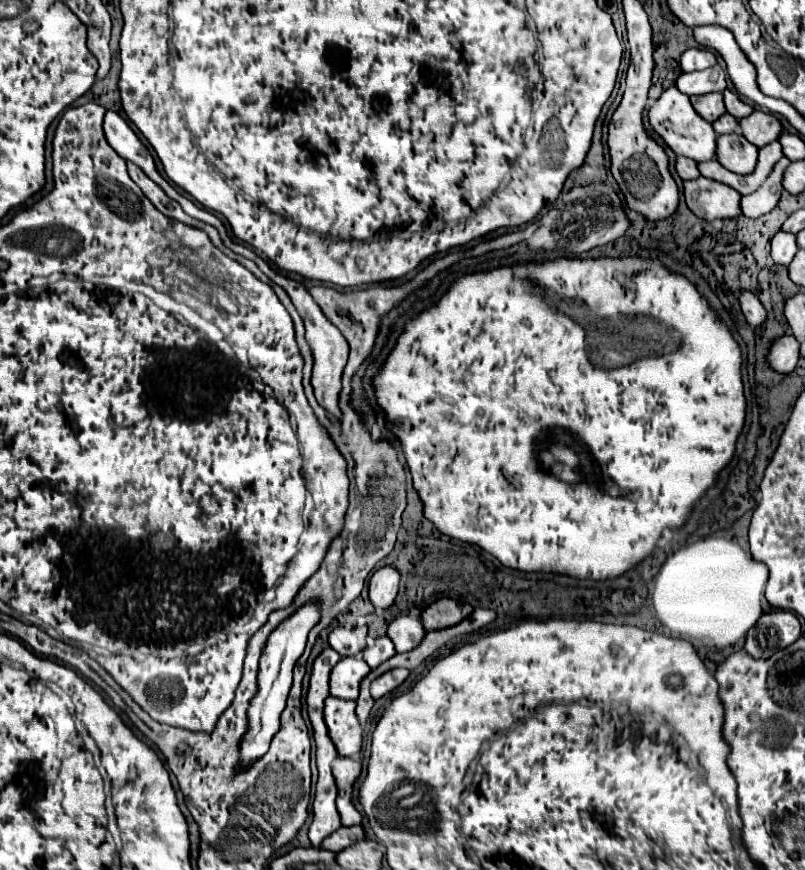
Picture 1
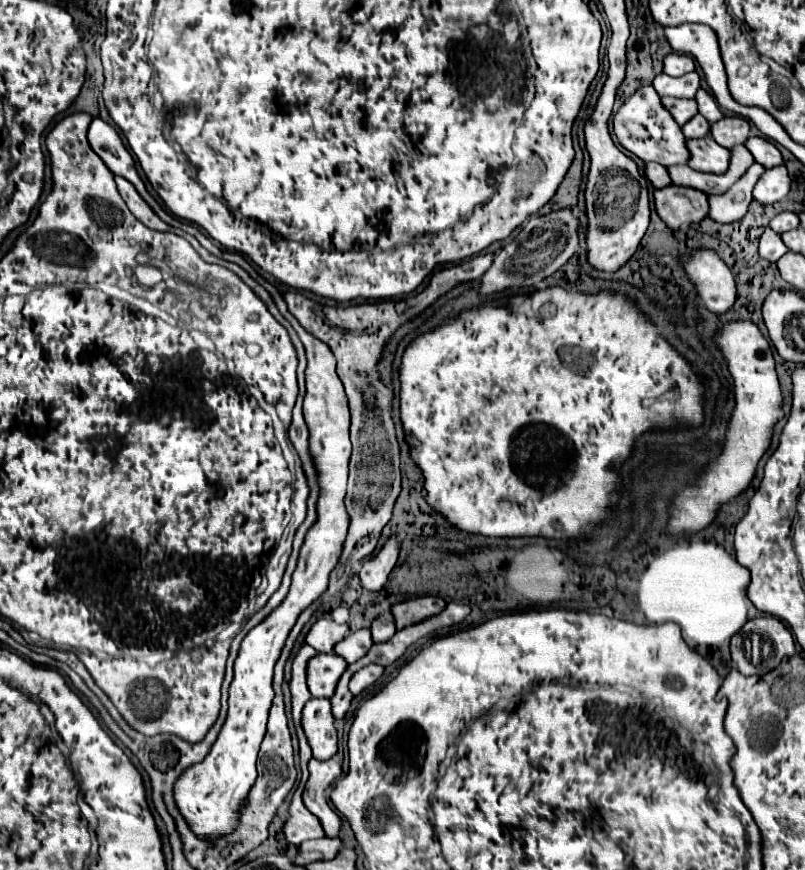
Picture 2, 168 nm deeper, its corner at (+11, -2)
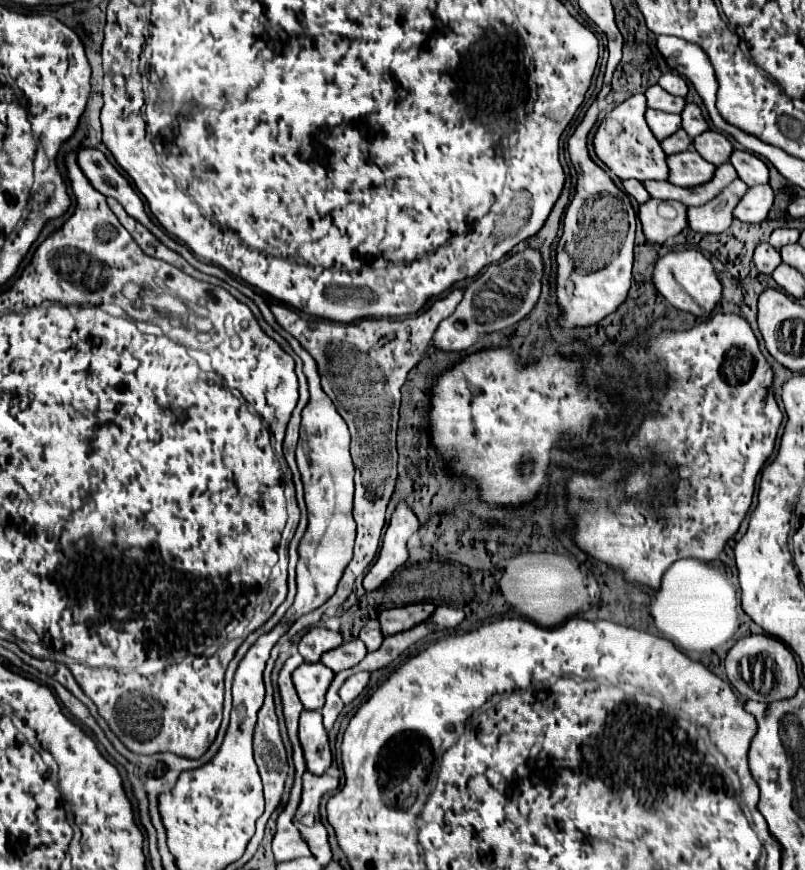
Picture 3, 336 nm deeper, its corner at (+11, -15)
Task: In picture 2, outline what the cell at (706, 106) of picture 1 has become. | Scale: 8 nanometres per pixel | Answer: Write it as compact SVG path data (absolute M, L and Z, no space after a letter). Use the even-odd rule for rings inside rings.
M661 98L661 104L671 112L673 120L679 122L681 126L691 120L697 110L695 110L695 100L681 100L681 98Z

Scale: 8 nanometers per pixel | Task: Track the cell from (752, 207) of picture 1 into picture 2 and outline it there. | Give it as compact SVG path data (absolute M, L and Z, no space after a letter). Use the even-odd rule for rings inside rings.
M753 164L727 192L717 194L717 196L707 196L709 200L709 218L715 222L735 222L739 218L743 218L743 214L747 212L753 192L755 182L759 180L759 176L765 172L763 166Z

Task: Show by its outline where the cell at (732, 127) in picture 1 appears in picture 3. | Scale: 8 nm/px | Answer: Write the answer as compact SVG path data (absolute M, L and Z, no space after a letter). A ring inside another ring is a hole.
M679 129L679 131L673 133L669 139L663 139L661 145L663 145L663 151L665 151L667 155L675 155L675 153L681 153L681 151L691 149L691 137L689 137L683 129Z

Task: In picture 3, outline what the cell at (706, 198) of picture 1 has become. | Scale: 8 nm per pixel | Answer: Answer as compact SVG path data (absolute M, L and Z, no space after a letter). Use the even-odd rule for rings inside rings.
M649 199L639 207L639 221L651 243L665 243L687 227L687 207L679 201Z

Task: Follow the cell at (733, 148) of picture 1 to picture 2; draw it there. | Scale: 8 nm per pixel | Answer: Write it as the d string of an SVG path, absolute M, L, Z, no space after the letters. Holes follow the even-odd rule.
M711 136L699 138L699 140L687 140L689 150L689 162L693 170L699 172L711 172L711 174L723 174L729 166L729 150L723 150L717 146L717 142L711 140Z

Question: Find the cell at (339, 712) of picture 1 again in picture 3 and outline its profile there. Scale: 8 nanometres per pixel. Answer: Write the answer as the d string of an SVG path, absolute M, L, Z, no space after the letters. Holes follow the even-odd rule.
M303 711L299 719L299 741L305 753L307 771L313 775L325 773L325 769L331 765L331 747L327 731L321 723L319 711Z

